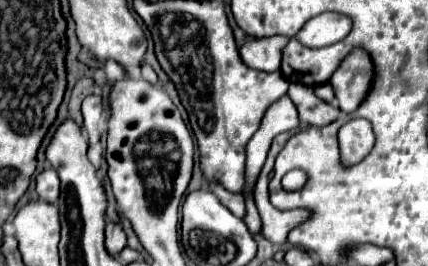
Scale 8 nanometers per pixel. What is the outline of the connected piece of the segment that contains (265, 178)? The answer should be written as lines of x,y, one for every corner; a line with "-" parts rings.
301,127
291,129
291,133
283,133
279,137
285,140
274,140
268,152
265,164
261,170
261,175
257,179
257,187
255,187
255,195
257,195
257,209
261,215
261,235
269,241
273,241
275,245
283,245
287,241
287,233
291,229
295,229
295,225
299,225
299,221
307,221
303,209
297,211
279,211
271,205
269,200
269,174
273,171
275,157
283,148
287,139
293,137
293,133
299,133

